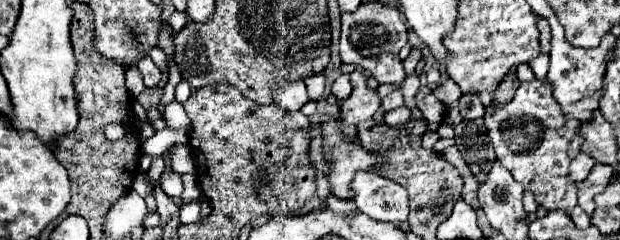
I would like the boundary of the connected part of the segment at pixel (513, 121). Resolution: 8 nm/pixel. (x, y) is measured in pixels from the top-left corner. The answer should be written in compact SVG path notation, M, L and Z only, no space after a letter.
M533 80L533 82L521 84L515 98L499 110L493 110L489 104L485 104L485 106L487 106L485 116L483 116L485 128L487 128L487 134L495 148L497 160L513 174L513 178L517 182L523 184L525 190L535 194L535 202L539 206L543 206L547 212L563 210L571 216L573 208L577 206L577 188L575 188L575 182L567 180L567 168L569 168L571 160L579 154L579 146L581 146L581 136L577 134L579 122L575 118L565 118L561 114L561 108L557 106L557 100L553 98L551 82L549 80Z

